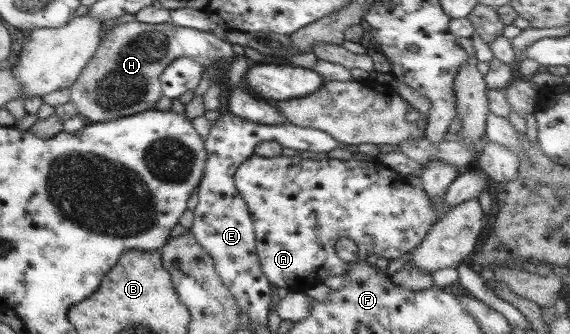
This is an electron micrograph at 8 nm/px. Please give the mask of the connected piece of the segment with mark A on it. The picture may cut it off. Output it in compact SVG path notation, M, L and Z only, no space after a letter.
M253 154L237 167L233 178L235 189L245 202L252 226L254 227L254 245L260 270L275 288L284 287L289 289L289 291L297 291L298 289L302 291L318 283L323 283L323 279L327 278L327 276L339 276L347 273L350 264L353 264L353 262L343 262L343 260L340 260L336 254L331 251L333 245L339 238L345 237L356 244L357 253L354 262L365 262L367 255L373 253L377 256L379 262L383 264L392 259L397 259L409 253L413 248L416 248L416 246L425 239L430 227L439 220L437 212L432 208L431 202L429 202L427 196L421 190L421 186L414 187L413 184L409 184L407 177L385 167L374 157L361 158L361 161L357 160L357 158L349 158L349 160L343 161L328 158L327 156L323 159L313 160L302 159L296 155L291 157L279 155L271 158L263 158Z

